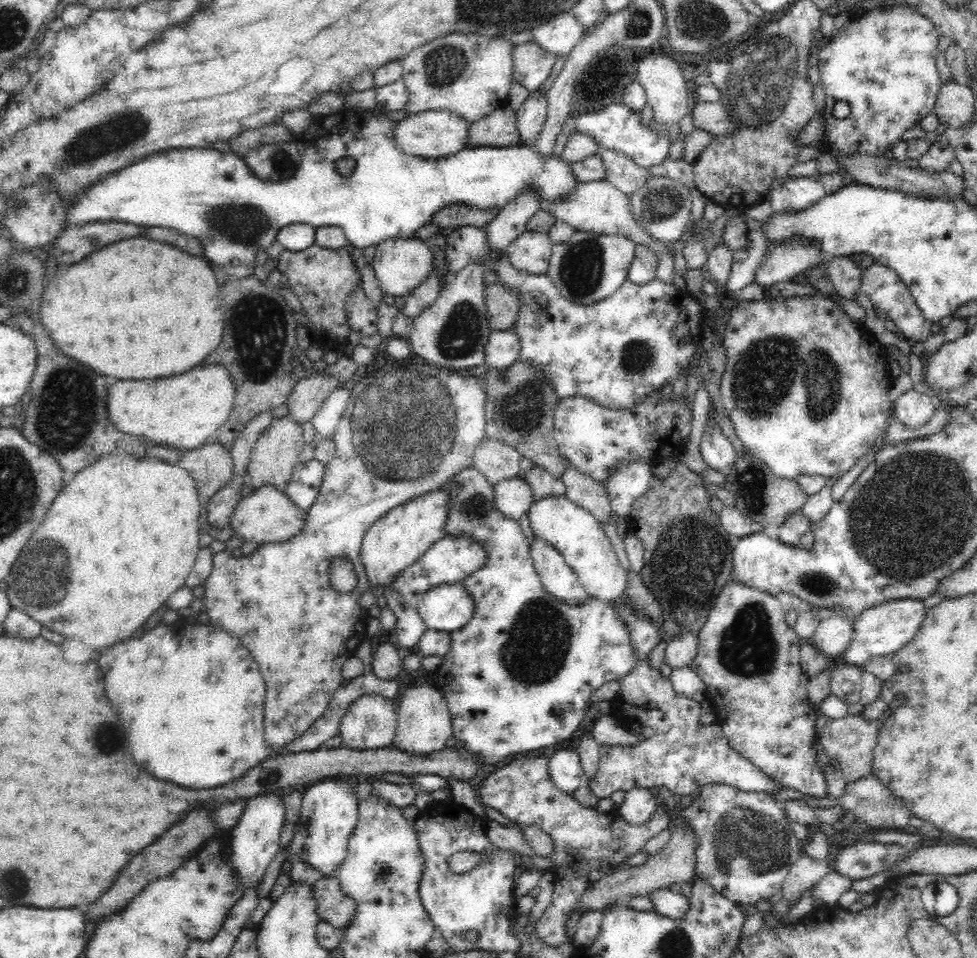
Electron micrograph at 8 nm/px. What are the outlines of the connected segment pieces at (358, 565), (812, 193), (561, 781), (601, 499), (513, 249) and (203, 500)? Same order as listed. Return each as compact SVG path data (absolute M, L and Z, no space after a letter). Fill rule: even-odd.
M414 362L414 364L392 364L386 366L384 372L374 372L368 374L351 390L350 400L346 412L344 412L338 428L334 434L335 456L325 466L320 488L316 495L316 500L303 511L303 525L300 530L293 534L288 540L279 543L259 545L255 551L248 556L230 557L226 551L220 551L213 555L213 569L211 575L205 582L205 595L201 597L206 606L209 620L214 627L218 627L234 638L237 638L242 646L252 654L254 661L258 664L264 683L266 684L264 695L264 741L266 745L282 748L284 744L292 742L300 734L306 732L308 728L324 715L324 712L334 698L334 692L340 689L343 684L342 668L345 661L355 656L359 645L368 637L366 632L366 613L364 608L360 607L360 598L362 594L371 590L369 588L368 575L366 567L360 558L361 546L364 535L370 525L383 514L386 514L393 506L405 503L409 498L416 495L424 494L426 491L439 487L448 481L450 476L458 474L462 469L473 465L473 452L484 438L484 424L486 414L484 412L484 402L486 397L483 391L483 377L469 377L453 370L442 370L436 368L433 364L424 364L424 362ZM346 555L354 563L354 570L358 575L358 586L350 594L340 594L336 592L327 581L327 572L330 559Z
M817 176L784 179L768 196L773 212L800 211L813 206L826 196Z
M563 749L547 757L549 775L558 791L572 795L584 786L583 770L577 751Z
M569 466L562 476L562 481L565 486L564 495L570 502L581 506L584 510L589 510L600 526L606 526L612 522L611 504L604 485L594 482L587 476L582 476Z
M526 231L520 234L508 248L508 260L518 272L544 275L554 243L542 231Z
M213 441L204 444L198 449L193 450L181 450L181 449L170 449L160 447L159 445L147 444L146 453L148 458L166 462L171 465L178 465L180 468L186 470L186 472L193 478L195 485L197 486L199 503L202 506L202 514L206 512L206 506L208 502L220 488L224 488L233 476L233 460L231 456L217 444L217 441Z

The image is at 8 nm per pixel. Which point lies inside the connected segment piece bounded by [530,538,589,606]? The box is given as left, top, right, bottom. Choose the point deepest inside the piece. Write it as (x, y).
(558, 579)

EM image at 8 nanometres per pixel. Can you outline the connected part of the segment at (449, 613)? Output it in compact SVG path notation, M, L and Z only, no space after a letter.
M450 583L428 590L419 600L418 610L428 630L453 633L470 622L476 610L464 583Z

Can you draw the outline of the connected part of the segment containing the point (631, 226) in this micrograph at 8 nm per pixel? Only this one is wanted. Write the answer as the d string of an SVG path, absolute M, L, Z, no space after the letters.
M608 180L601 182L581 183L577 187L577 192L571 195L565 202L546 209L550 214L556 216L558 220L572 225L577 231L592 232L594 235L602 235L608 237L622 237L634 247L644 247L654 251L656 255L656 266L654 278L664 284L673 284L675 266L674 253L669 247L668 242L661 242L654 236L651 236L640 222L635 220L632 213L630 196L622 194L622 192L612 187Z

